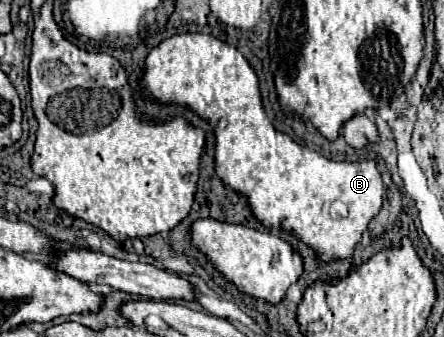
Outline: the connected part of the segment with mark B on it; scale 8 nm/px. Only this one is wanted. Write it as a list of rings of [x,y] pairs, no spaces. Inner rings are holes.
[[[207,33],[173,35],[149,51],[147,71],[141,79],[141,87],[149,99],[157,99],[161,103],[189,105],[197,115],[205,117],[213,125],[217,125],[219,119],[227,121],[227,127],[217,131],[217,175],[223,179],[225,185],[249,197],[253,215],[263,225],[293,231],[301,237],[303,243],[311,245],[323,261],[353,255],[353,249],[361,241],[363,231],[367,229],[369,221],[379,213],[383,203],[383,179],[377,169],[377,163],[373,159],[357,163],[337,163],[319,155],[313,149],[295,143],[287,133],[277,131],[263,109],[257,71],[237,47]]]

